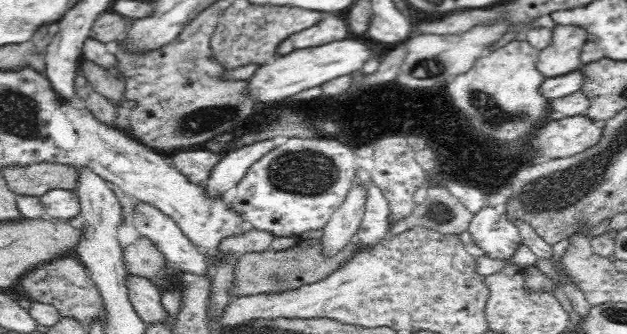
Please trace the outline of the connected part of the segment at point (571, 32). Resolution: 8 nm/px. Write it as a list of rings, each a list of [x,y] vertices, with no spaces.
[[[558,24],[552,31],[550,46],[539,50],[538,71],[545,79],[574,73],[582,67],[581,51],[587,42],[587,32],[583,28]]]

